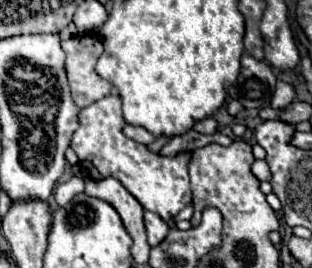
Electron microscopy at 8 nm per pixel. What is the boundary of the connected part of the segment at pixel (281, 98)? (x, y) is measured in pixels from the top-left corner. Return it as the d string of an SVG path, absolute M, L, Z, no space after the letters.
M278 80L272 98L271 107L281 110L294 100L295 90L292 85Z

